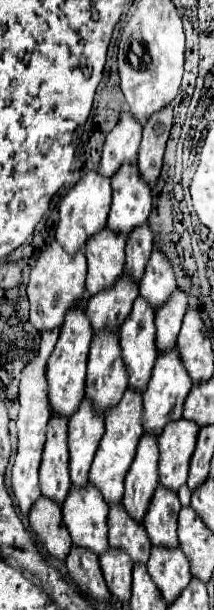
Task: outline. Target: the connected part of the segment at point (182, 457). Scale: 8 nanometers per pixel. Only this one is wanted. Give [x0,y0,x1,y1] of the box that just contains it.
[158,418,198,490]

